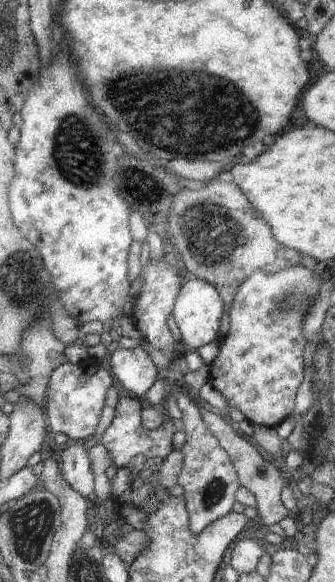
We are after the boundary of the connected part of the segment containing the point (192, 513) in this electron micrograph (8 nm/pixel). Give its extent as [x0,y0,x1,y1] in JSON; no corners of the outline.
[173,388,241,534]

